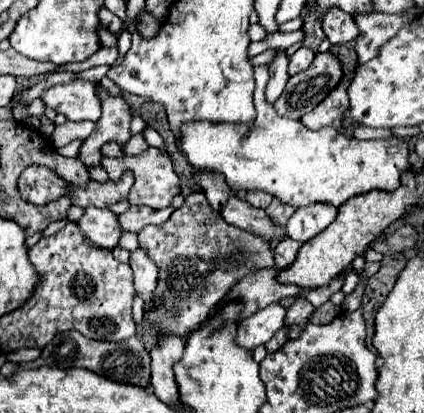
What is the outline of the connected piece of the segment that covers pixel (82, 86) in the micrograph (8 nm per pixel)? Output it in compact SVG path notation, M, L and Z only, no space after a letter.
M73 81L65 85L55 85L43 93L47 107L63 113L69 121L93 121L97 123L103 113L99 87L89 81Z

